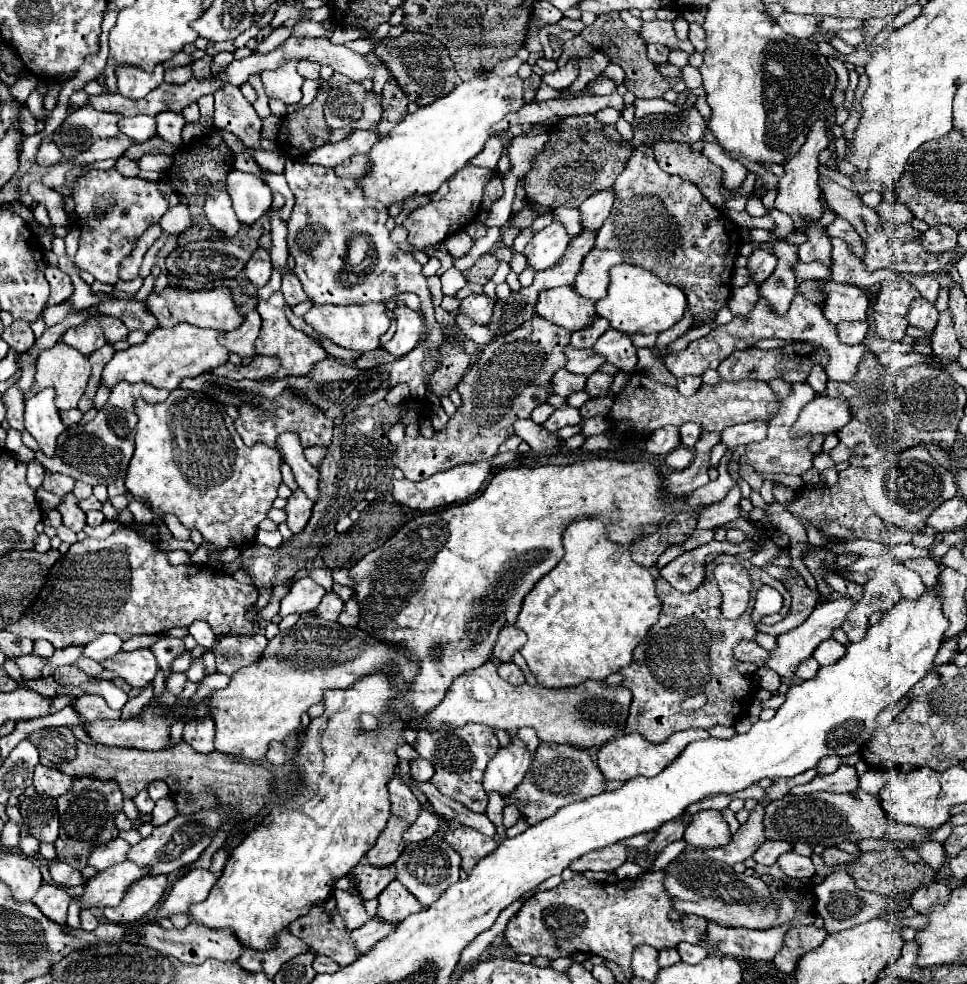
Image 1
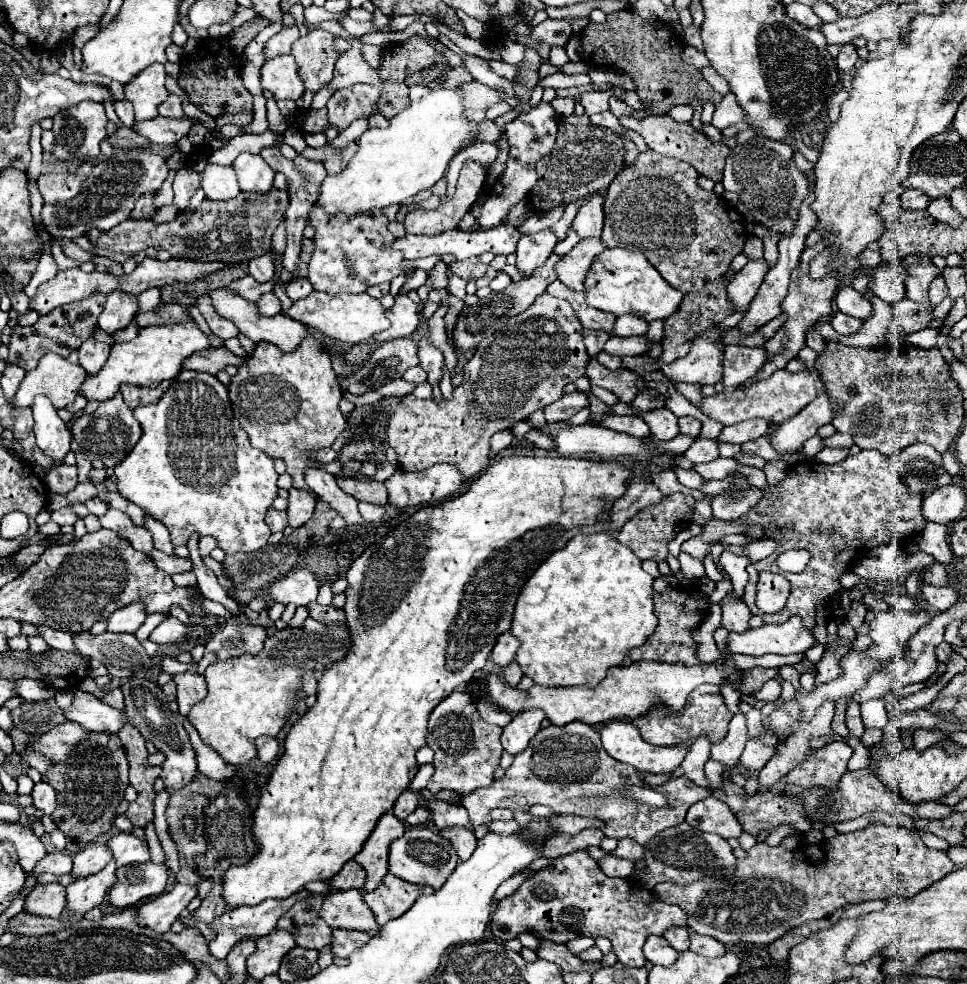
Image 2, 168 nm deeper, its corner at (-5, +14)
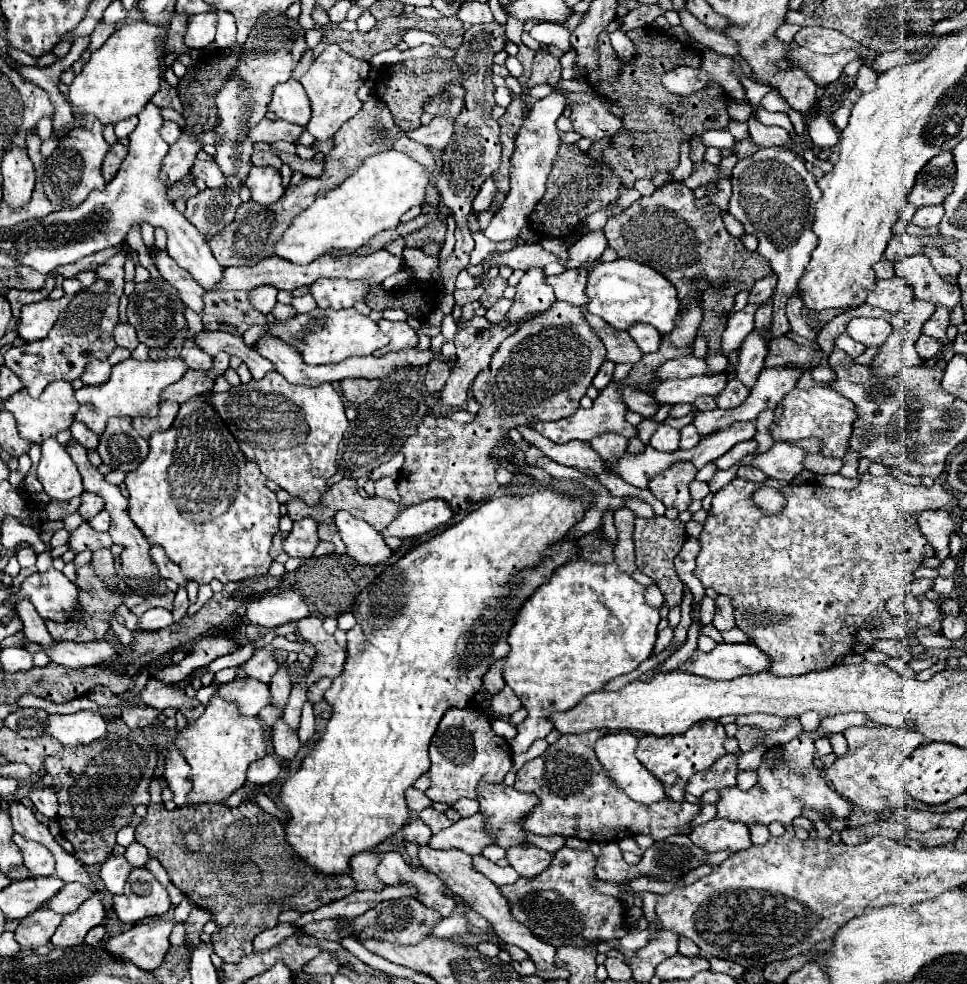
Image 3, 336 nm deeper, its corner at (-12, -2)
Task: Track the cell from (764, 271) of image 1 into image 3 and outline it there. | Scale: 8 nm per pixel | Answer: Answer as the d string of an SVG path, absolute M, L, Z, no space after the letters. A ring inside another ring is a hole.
M748 304L744 310L740 310L728 318L728 324L726 324L726 330L724 330L722 342L720 342L722 356L728 356L730 352L738 350L740 344L744 342L744 338L754 330L754 314L756 314L756 306Z

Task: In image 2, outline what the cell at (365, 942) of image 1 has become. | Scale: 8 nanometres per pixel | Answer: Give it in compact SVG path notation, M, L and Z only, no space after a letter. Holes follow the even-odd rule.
M335 930L331 952L341 958L349 958L353 952L361 950L373 936L361 930Z

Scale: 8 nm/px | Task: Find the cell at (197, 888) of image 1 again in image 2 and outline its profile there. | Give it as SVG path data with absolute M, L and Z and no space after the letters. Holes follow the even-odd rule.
M175 884L171 892L163 892L157 900L147 900L139 906L139 924L149 926L155 932L167 932L187 904L197 896L197 886Z

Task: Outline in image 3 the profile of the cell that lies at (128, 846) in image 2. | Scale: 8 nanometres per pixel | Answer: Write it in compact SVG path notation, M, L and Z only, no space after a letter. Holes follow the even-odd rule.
M108 856L108 860L100 868L100 880L104 882L106 890L116 896L122 892L130 870L132 866L126 862L124 856Z

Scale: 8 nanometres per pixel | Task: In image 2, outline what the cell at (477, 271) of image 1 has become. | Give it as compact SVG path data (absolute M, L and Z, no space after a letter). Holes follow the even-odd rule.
M473 256L469 260L455 260L449 268L465 280L477 280L487 272L487 264L483 264L477 256Z

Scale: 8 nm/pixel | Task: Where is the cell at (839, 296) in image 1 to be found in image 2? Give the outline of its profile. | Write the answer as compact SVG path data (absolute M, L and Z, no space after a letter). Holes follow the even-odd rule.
M841 286L839 288L839 292L835 296L835 306L837 306L839 312L845 312L845 314L855 316L859 320L865 320L871 314L869 300L851 286Z

